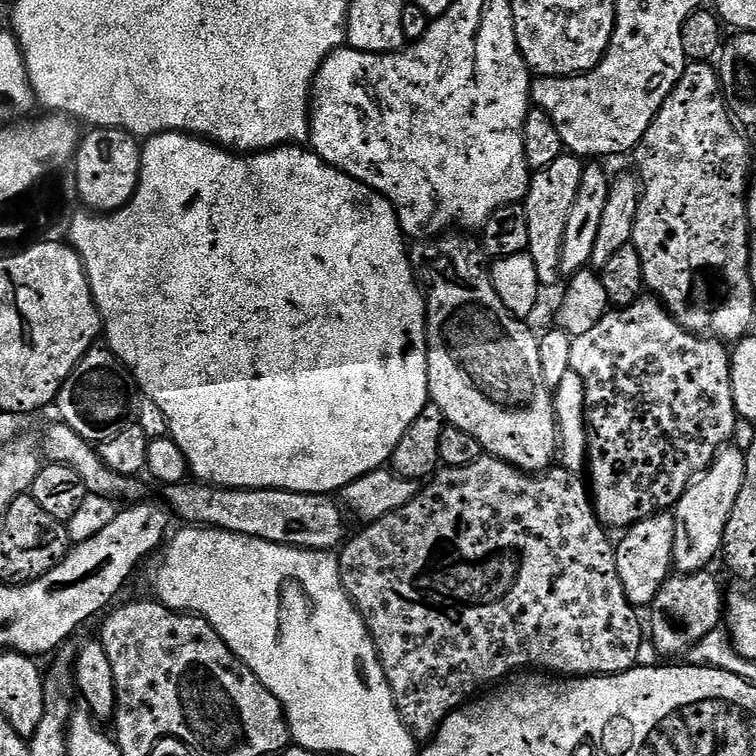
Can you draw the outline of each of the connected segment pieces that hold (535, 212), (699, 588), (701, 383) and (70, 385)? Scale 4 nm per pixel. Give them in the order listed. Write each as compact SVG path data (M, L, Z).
M562 154L550 162L550 166L539 169L529 179L528 194L522 201L526 214L526 226L530 226L530 242L527 254L534 258L541 285L548 286L562 276L562 238L566 234L566 222L572 209L574 198L578 198L578 186L582 182L585 165L571 154Z
M711 571L673 574L658 590L646 616L646 628L659 655L683 657L706 638L714 629L721 627L726 616L726 592L711 576Z
M641 298L633 302L629 308L608 310L592 330L573 339L570 362L572 371L576 372L584 383L584 423L588 425L586 476L590 481L594 511L600 517L601 524L605 526L613 524L614 527L620 528L619 530L627 530L648 516L675 509L676 503L680 501L692 481L701 476L716 460L716 453L733 443L732 435L736 432L738 417L734 406L734 390L730 382L732 358L729 349L721 341L695 336L693 332L683 328L659 299Z
M93 346L82 359L74 366L74 370L66 378L66 382L60 387L60 394L54 401L55 407L60 407L59 419L74 434L78 434L83 440L87 440L93 446L105 444L110 438L122 434L129 424L133 423L134 413L138 407L138 389L132 373L125 368L124 363L115 356L111 348L107 346Z

